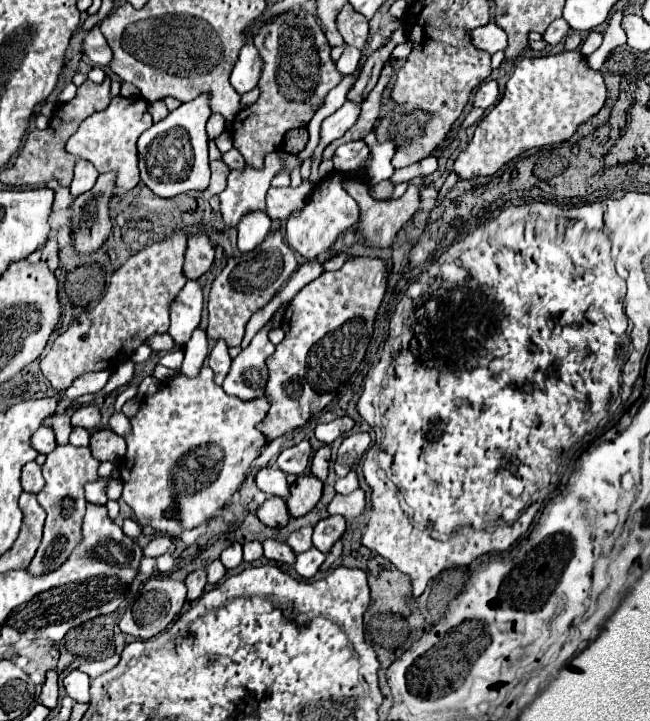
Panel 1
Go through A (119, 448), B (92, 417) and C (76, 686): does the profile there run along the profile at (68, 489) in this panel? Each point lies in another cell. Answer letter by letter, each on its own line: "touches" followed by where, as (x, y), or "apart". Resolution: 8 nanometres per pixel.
A: touches (93, 455)
B: apart
C: apart

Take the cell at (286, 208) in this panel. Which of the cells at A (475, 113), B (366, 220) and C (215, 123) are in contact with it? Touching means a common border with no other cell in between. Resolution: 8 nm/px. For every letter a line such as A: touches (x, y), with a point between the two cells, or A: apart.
A: apart
B: apart
C: apart

